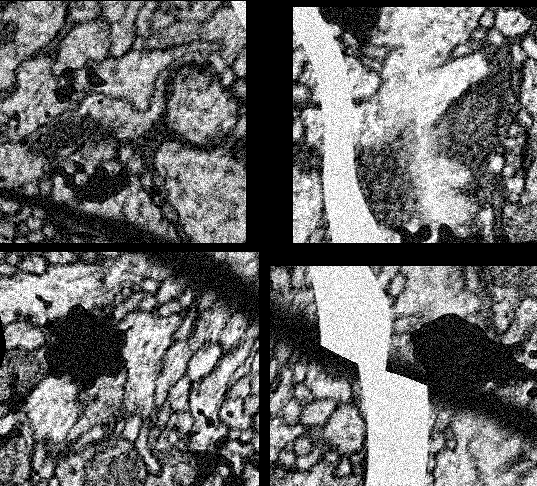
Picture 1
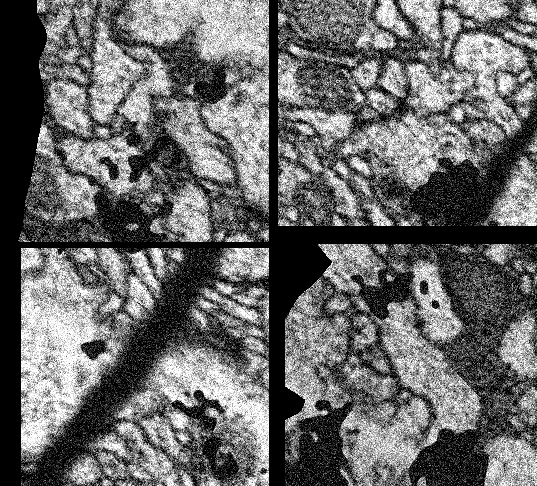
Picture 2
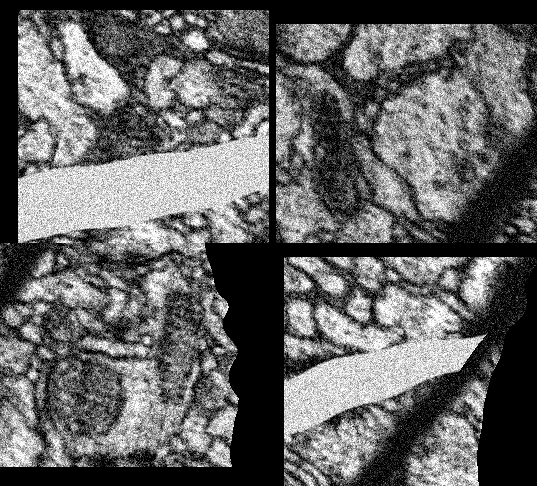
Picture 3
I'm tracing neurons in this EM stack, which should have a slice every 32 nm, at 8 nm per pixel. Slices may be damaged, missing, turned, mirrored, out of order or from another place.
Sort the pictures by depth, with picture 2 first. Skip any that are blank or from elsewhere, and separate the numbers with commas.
2, 1, 3

